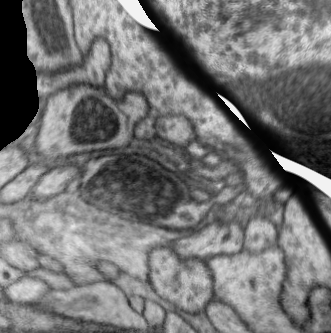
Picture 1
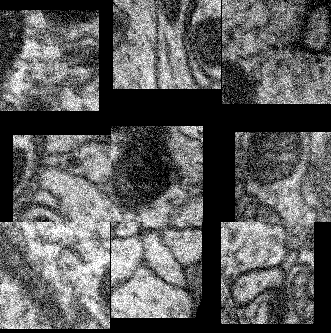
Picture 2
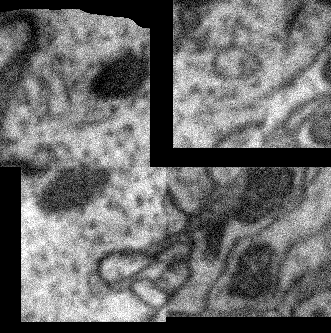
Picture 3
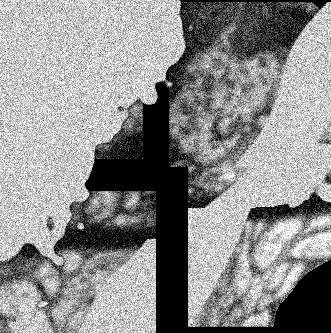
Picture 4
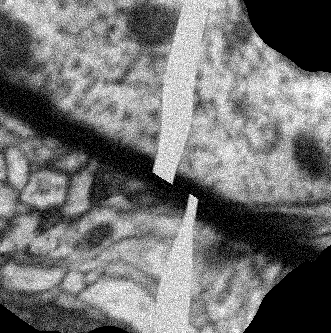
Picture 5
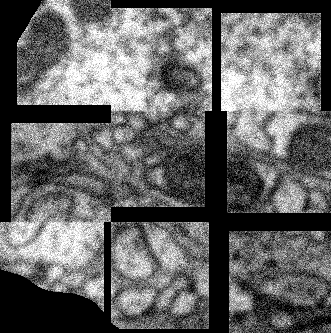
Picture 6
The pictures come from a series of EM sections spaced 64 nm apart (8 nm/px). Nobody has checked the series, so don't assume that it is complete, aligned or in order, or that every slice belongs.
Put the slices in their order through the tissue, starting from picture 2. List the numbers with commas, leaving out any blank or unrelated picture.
2, 3, 5, 1, 4, 6

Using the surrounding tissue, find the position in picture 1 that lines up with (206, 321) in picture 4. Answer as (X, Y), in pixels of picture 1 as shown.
(69, 232)

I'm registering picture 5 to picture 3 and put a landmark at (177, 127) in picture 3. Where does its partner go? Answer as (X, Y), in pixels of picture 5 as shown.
(120, 126)

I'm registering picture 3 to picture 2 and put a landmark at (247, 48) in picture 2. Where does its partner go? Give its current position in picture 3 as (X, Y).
(116, 187)

